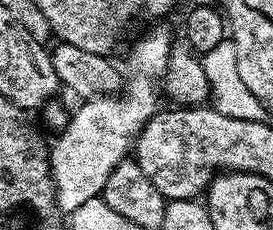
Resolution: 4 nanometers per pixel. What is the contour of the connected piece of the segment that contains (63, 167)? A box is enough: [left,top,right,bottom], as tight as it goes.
[49,27,174,214]

